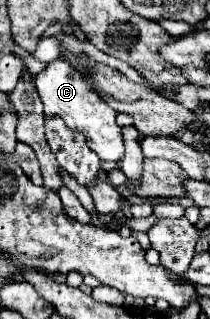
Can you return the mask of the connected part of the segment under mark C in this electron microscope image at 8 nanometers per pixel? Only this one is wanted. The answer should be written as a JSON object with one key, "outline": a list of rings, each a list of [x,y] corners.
{"outline":[[[52,60],[48,66],[32,74],[32,82],[36,86],[36,92],[40,96],[40,102],[44,106],[44,116],[60,116],[70,130],[78,130],[80,134],[86,136],[86,144],[90,150],[94,150],[102,160],[120,160],[124,156],[124,142],[122,142],[122,128],[116,124],[116,110],[106,106],[100,96],[96,94],[94,86],[82,78],[66,60]]]}

